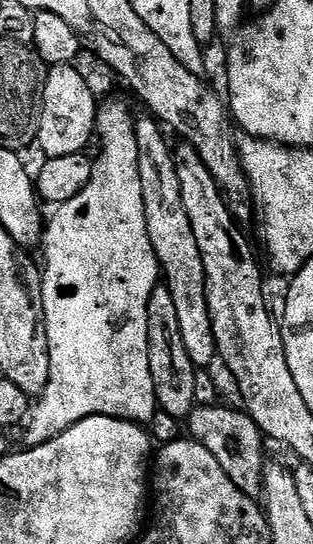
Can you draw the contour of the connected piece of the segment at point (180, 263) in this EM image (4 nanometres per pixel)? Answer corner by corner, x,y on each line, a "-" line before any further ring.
150,115
138,118
135,134
149,243
153,243
153,251
159,260
167,290
169,295
173,295
173,303
177,306
177,319
181,323
181,339
185,339
185,351
189,351
189,359
196,367
211,367
207,365
216,364
217,350
213,323
209,319
205,263
201,263
201,247
197,247
193,223
189,223
185,202
181,200
181,179
177,179
175,155
172,146
167,146
162,132
164,130
156,118

